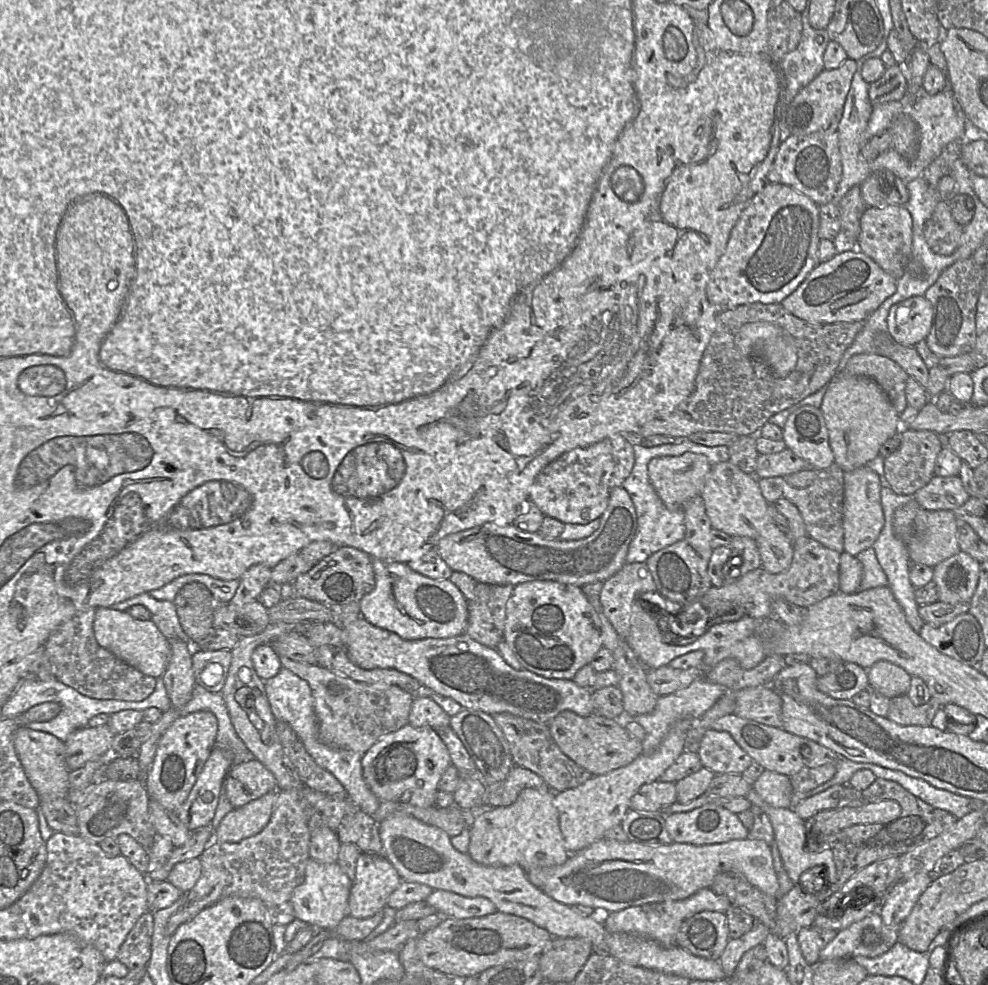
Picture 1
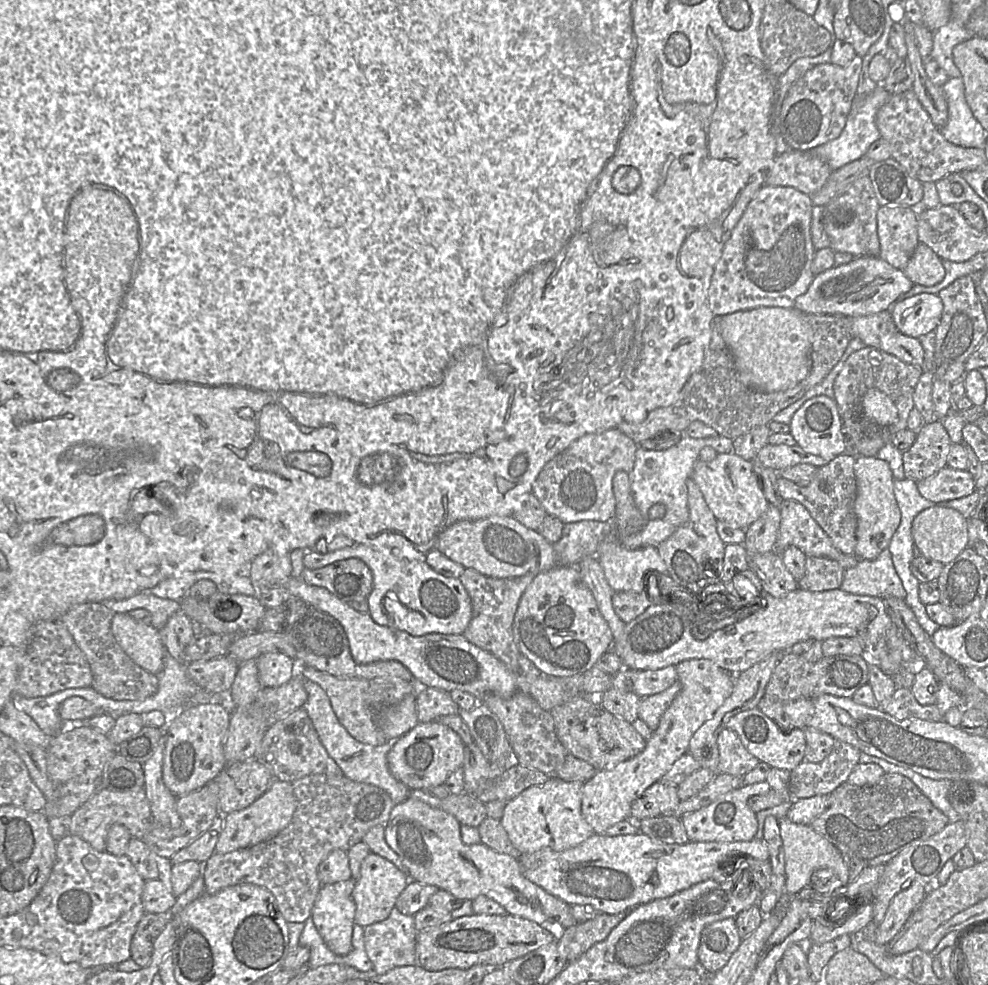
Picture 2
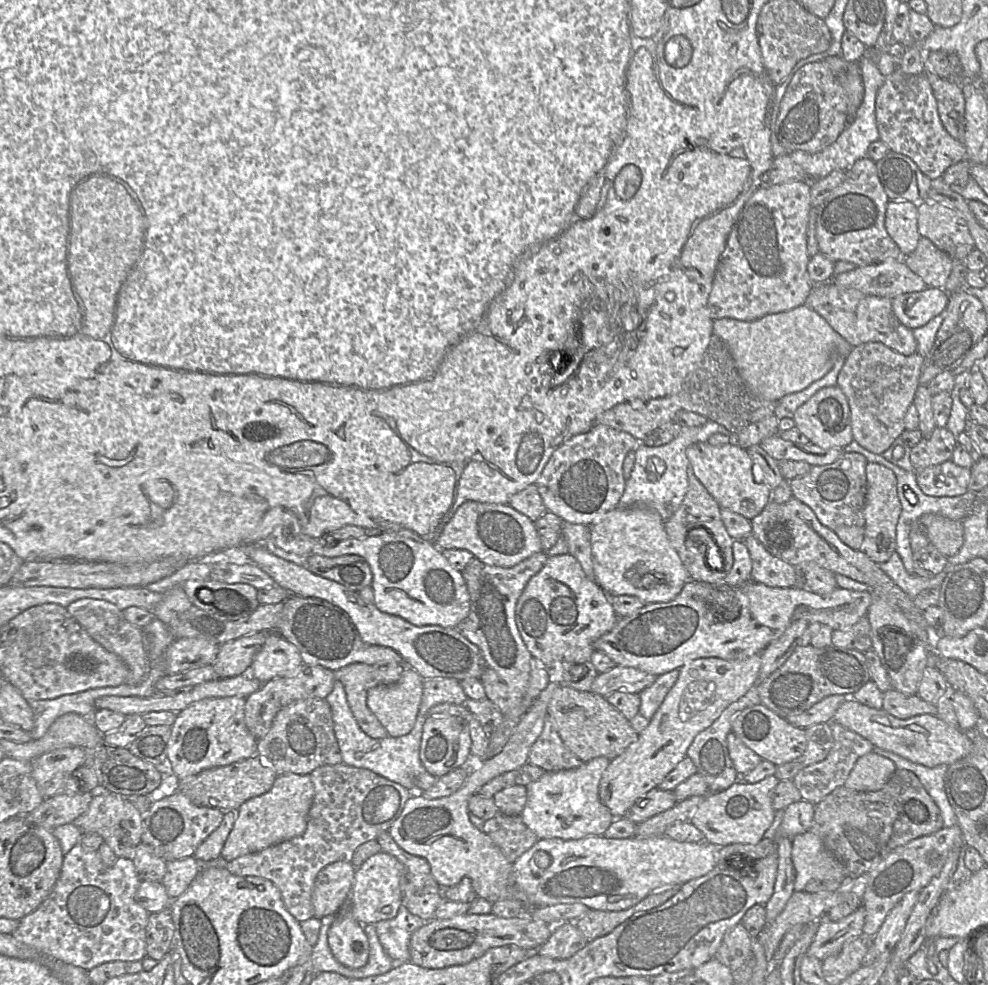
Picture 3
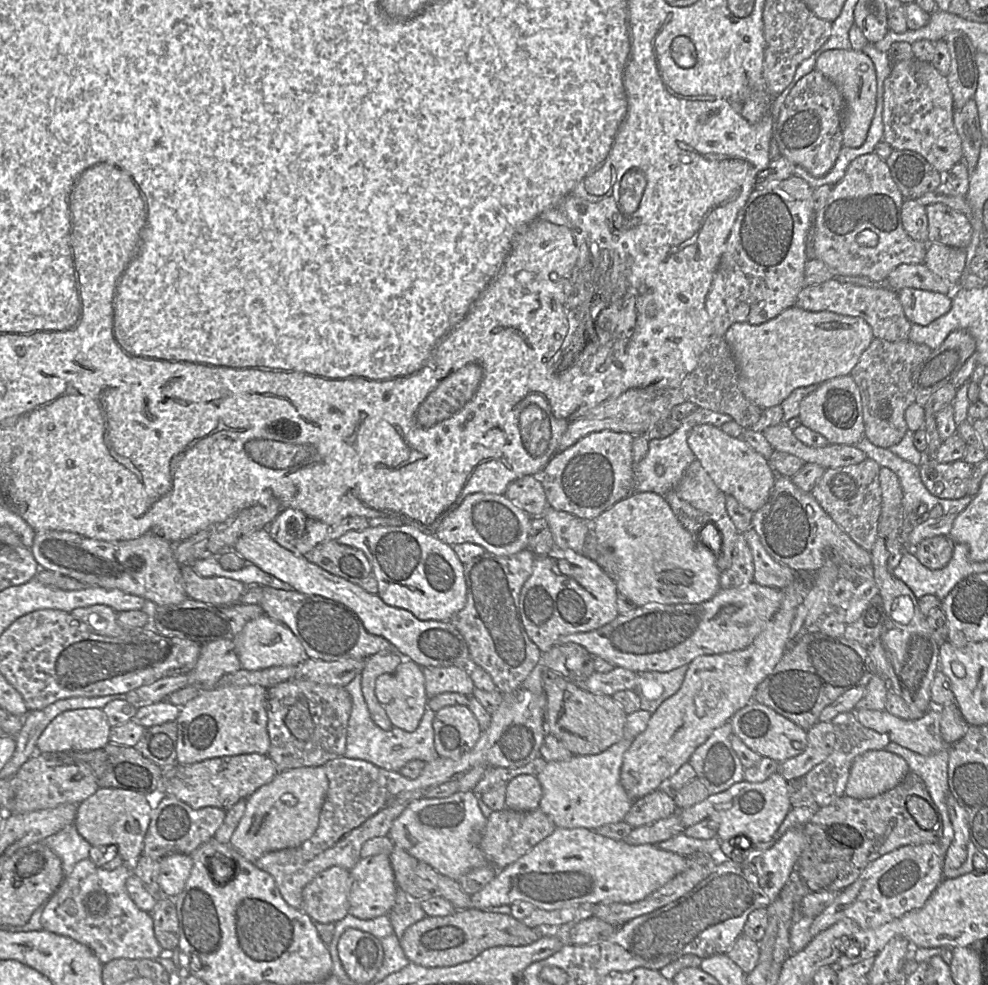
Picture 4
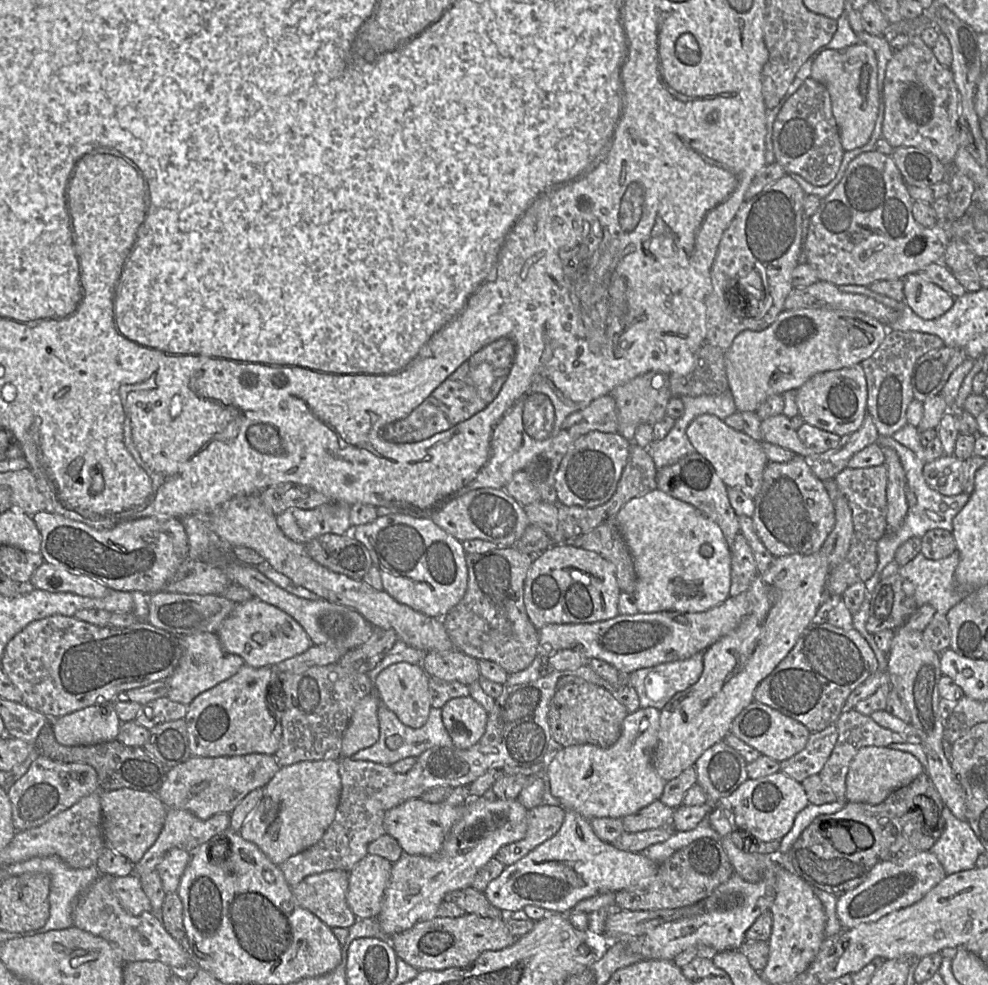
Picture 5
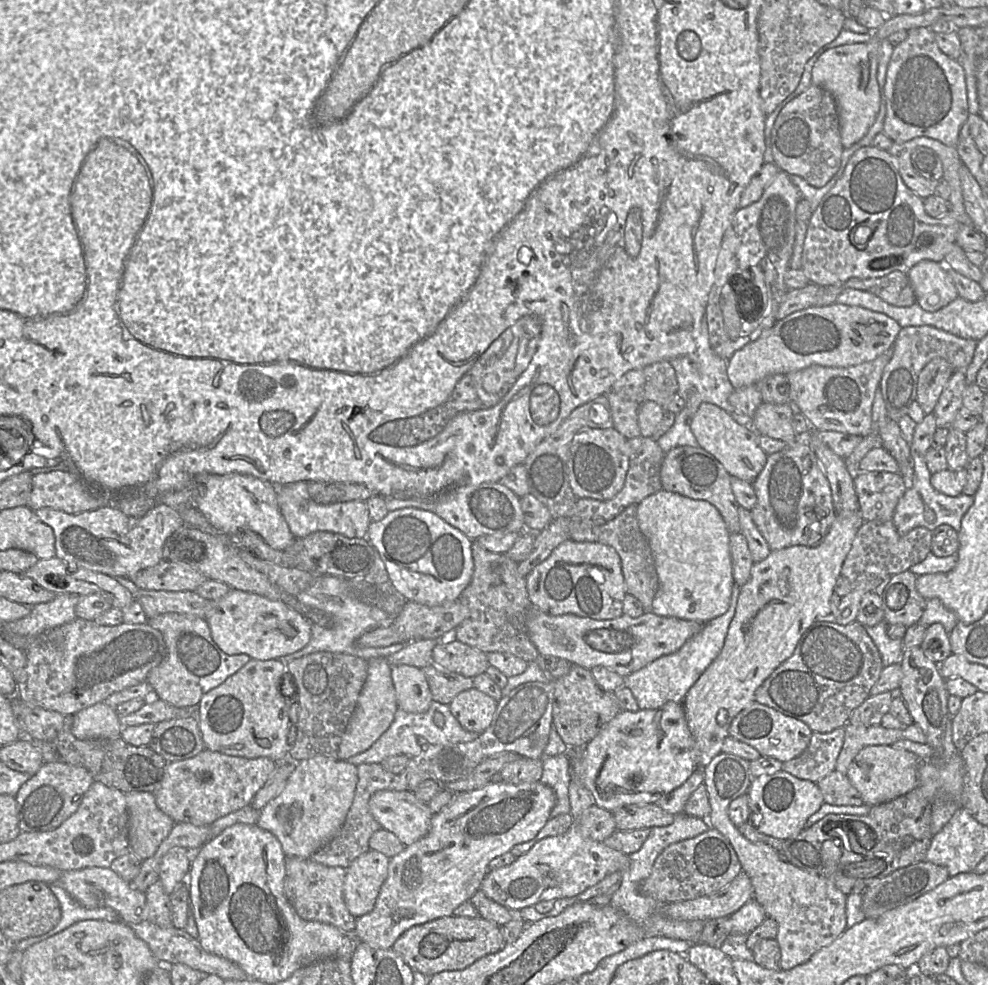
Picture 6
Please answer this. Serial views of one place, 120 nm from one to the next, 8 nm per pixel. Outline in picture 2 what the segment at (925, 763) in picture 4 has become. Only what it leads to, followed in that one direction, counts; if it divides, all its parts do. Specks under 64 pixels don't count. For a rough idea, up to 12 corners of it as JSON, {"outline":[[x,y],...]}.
{"outline":[[861,753],[859,763],[878,764],[886,774],[909,778],[950,823],[961,820],[949,800],[953,781]]}

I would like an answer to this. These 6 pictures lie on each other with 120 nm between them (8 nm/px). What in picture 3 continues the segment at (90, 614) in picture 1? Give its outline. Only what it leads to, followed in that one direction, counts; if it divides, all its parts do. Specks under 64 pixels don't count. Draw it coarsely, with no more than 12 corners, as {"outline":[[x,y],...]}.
{"outline":[[114,604],[66,607],[91,638],[128,667],[125,684],[150,672],[144,630]]}

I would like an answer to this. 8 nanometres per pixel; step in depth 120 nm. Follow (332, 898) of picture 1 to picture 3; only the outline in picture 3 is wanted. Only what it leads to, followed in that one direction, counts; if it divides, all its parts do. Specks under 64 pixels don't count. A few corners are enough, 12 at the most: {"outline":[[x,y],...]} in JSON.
{"outline":[[348,904],[333,917],[328,945],[349,968],[363,967],[369,941]]}

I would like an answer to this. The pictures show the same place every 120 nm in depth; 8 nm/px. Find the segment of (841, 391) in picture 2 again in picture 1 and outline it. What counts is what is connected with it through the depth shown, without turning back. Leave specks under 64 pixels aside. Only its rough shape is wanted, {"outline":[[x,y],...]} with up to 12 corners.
{"outline":[[854,355],[838,375],[875,380],[898,414],[909,375],[888,357]]}

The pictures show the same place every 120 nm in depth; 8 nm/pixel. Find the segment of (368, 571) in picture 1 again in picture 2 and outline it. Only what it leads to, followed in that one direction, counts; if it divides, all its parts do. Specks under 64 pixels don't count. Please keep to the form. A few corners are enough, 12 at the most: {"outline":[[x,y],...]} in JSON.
{"outline":[[355,557],[300,578],[348,604],[373,590],[372,571]]}

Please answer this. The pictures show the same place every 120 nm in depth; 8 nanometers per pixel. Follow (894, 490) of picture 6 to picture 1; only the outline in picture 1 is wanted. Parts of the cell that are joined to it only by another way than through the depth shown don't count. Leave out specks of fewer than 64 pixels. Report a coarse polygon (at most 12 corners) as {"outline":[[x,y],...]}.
{"outline":[[818,471],[807,488],[758,479],[765,500],[793,503],[807,536],[844,552],[845,472]]}

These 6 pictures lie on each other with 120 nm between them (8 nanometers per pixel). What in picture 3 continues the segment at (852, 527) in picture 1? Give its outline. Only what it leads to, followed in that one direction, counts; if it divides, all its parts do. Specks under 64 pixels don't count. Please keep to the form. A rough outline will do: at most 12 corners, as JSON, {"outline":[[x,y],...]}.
{"outline":[[868,462],[865,534],[873,562],[895,552],[902,507],[891,469]]}

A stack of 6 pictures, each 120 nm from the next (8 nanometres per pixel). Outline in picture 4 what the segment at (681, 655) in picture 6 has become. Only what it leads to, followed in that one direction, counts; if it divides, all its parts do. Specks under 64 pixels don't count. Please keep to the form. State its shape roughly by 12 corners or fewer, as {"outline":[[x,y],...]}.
{"outline":[[688,665],[637,673],[641,710],[655,713],[682,686]]}

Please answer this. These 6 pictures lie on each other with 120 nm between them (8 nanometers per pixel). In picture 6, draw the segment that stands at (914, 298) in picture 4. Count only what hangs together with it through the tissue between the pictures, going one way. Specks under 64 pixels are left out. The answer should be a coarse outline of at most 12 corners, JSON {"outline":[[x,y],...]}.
{"outline":[[944,263],[907,274],[916,303],[938,311],[959,297]]}

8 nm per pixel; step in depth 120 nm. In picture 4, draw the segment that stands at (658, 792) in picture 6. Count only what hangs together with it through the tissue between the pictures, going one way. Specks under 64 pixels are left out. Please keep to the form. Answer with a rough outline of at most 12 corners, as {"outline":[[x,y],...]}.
{"outline":[[652,714],[596,755],[547,762],[539,809],[557,828],[624,821],[623,756]]}

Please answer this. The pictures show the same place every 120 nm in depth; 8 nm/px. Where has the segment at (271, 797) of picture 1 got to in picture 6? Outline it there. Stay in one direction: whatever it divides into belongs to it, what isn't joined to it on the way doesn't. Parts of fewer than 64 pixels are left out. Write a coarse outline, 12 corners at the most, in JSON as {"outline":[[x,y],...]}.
{"outline":[[300,761],[256,824],[286,857],[310,858],[340,831],[357,766]]}

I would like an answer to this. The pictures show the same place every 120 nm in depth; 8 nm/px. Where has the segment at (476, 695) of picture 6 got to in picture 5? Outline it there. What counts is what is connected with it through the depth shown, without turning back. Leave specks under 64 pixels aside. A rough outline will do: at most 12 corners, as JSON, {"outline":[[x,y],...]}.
{"outline":[[471,696],[441,711],[457,748],[485,733],[489,713]]}

